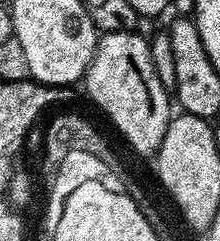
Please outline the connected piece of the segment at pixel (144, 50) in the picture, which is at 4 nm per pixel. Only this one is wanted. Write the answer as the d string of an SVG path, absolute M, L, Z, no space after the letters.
M135 31L100 34L93 61L87 66L86 83L88 97L111 118L124 141L137 154L154 156L173 118L173 103L168 88L163 87L161 77L157 77L150 42Z

